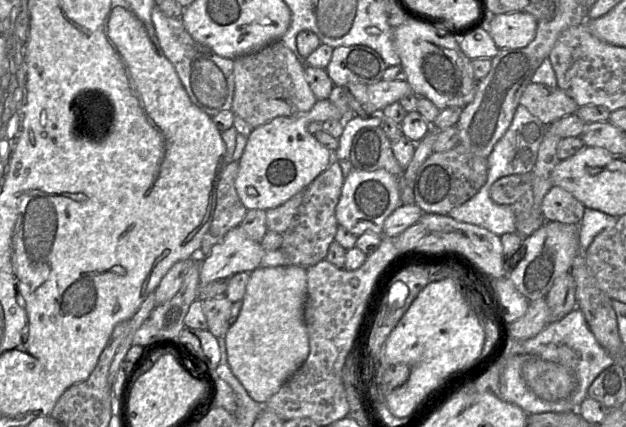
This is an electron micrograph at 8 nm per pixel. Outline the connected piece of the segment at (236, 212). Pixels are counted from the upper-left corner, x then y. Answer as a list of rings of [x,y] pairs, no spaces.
[[[231,161],[222,170],[216,188],[216,205],[210,226],[203,236],[199,250],[200,257],[206,257],[211,248],[225,234],[240,225],[248,209],[241,202],[235,189],[239,161]]]

